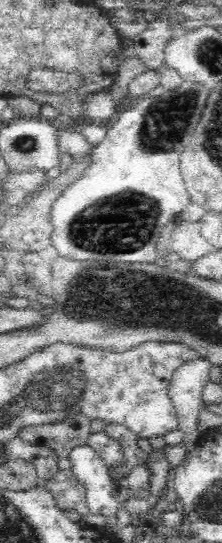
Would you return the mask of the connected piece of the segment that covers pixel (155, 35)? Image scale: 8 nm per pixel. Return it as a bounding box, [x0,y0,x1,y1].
[132,22,174,71]

